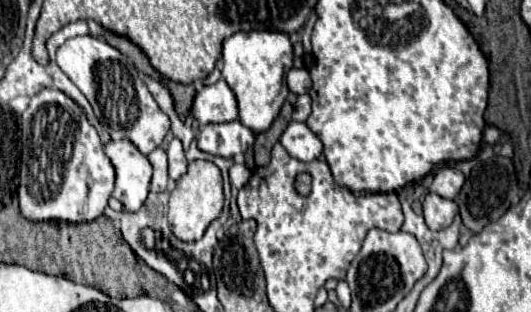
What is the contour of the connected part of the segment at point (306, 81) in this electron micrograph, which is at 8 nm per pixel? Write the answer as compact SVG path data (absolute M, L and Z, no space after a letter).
M291 69L291 71L287 73L287 85L289 85L289 89L291 89L295 95L309 93L309 89L311 89L309 71L307 71L307 69Z

